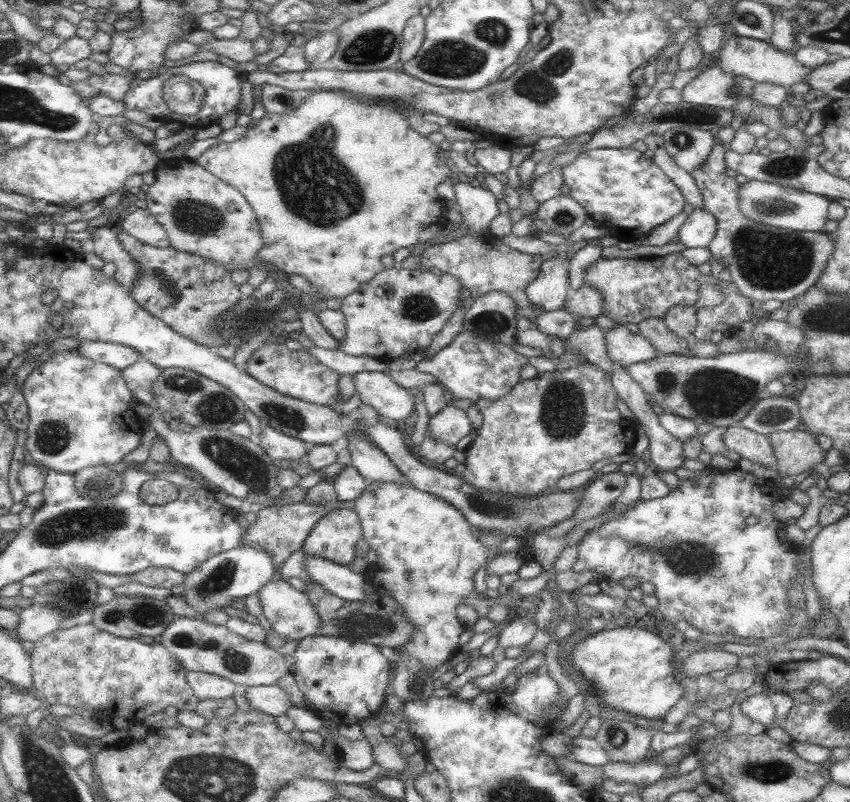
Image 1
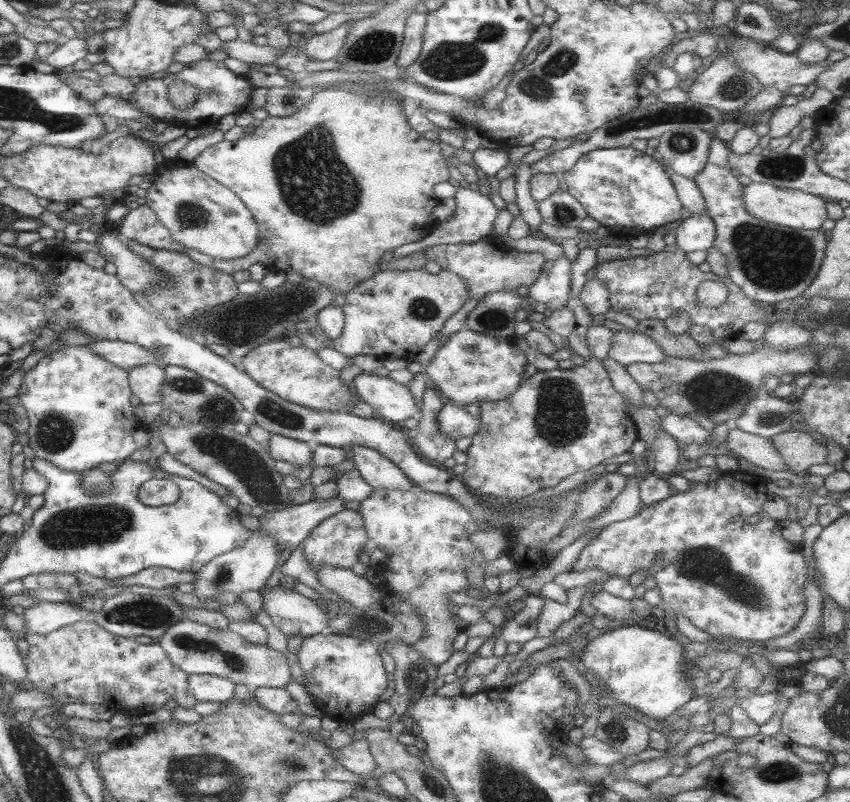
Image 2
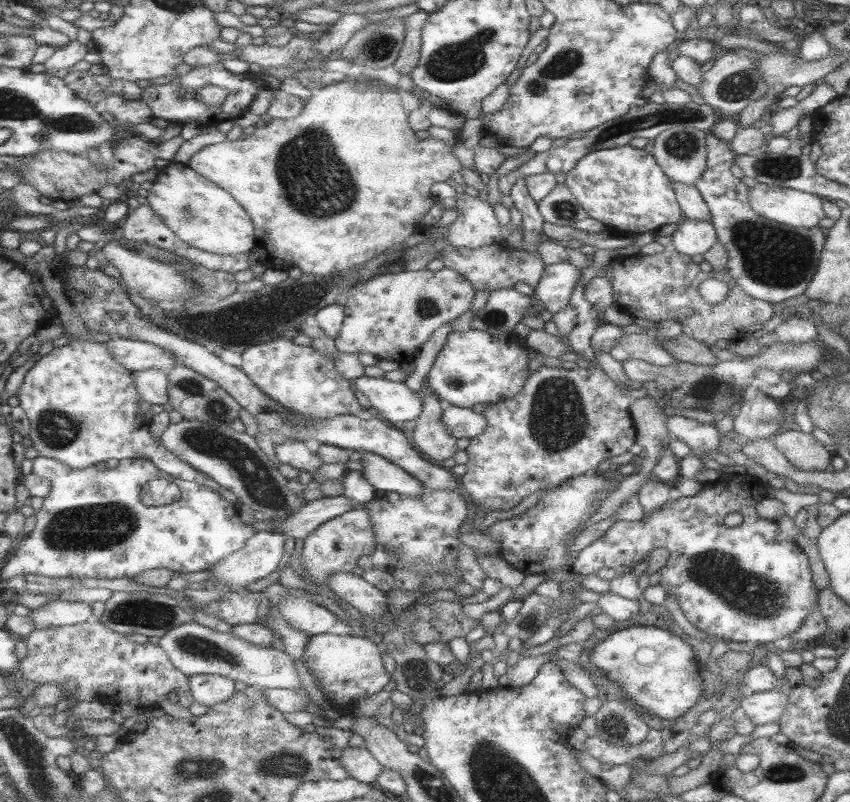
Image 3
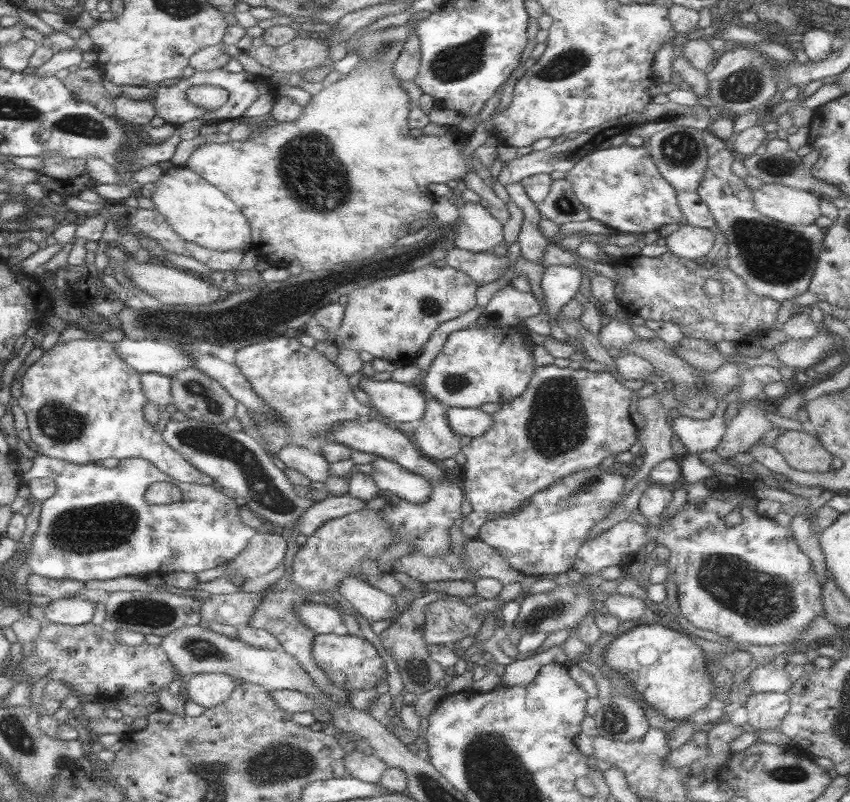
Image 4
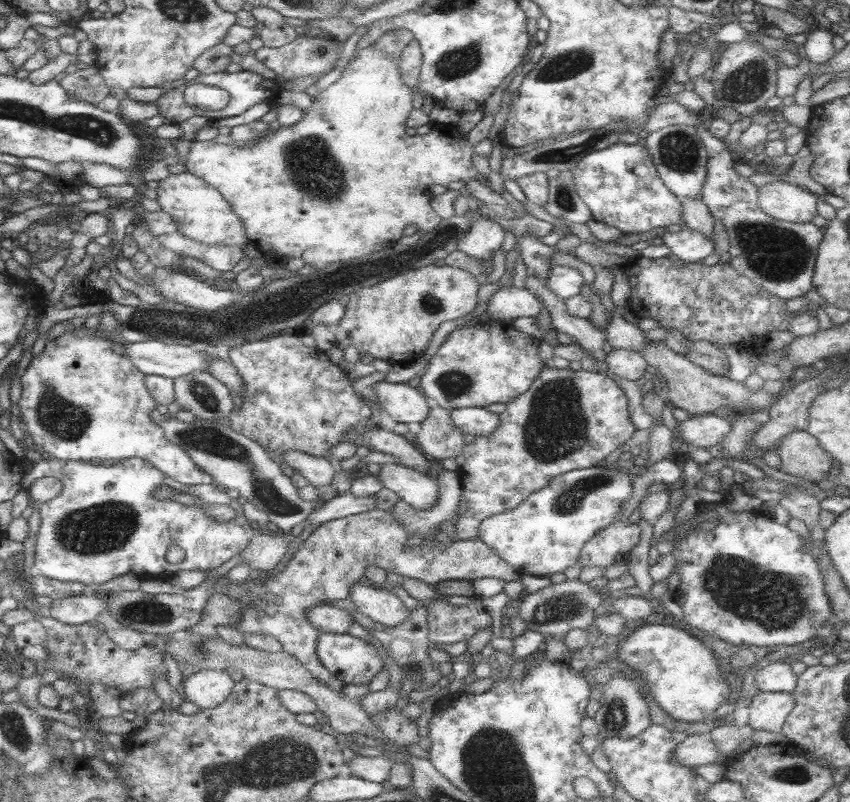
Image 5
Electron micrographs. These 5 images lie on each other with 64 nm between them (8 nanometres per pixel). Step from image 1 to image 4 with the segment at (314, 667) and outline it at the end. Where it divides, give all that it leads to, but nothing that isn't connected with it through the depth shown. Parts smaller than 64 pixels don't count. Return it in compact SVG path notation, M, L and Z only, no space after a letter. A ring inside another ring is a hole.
M319 634L313 638L311 658L325 672L327 680L339 690L343 690L347 696L349 692L357 692L357 690L375 690L375 686L387 678L385 662L379 658L375 648L363 636Z

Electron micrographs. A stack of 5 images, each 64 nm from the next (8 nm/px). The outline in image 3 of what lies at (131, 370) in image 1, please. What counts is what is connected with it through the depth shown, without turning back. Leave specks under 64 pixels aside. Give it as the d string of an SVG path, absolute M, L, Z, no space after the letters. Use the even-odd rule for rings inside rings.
M157 368L133 372L133 386L139 398L147 404L159 404L167 408L167 374Z

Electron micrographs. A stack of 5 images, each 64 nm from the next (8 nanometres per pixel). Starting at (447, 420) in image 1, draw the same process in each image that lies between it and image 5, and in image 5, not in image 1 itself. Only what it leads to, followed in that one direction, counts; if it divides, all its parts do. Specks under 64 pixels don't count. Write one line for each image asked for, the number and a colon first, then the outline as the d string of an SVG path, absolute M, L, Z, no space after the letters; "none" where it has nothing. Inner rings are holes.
2: M451 402L439 410L435 424L437 430L453 442L463 436L473 436L479 430L479 418L467 414L463 406L455 406Z
3: M443 406L441 422L445 430L455 438L477 438L485 428L483 414L475 414L469 408L457 408L457 406Z
4: M447 408L445 416L451 432L459 438L479 438L491 426L491 414L485 414L479 408Z
5: M461 408L461 410L451 410L449 412L451 422L463 432L471 434L475 438L489 436L497 424L499 424L499 414L487 412L485 408Z

